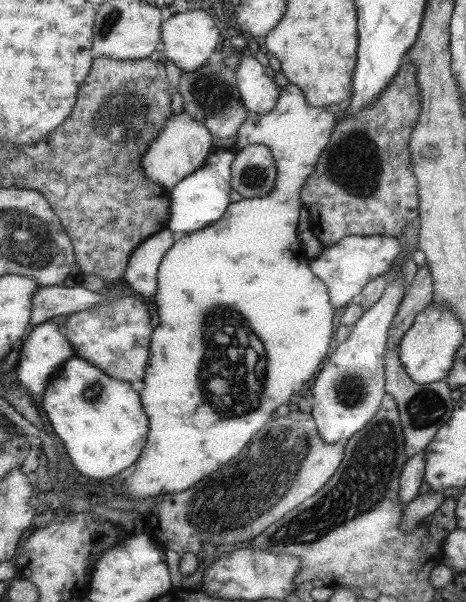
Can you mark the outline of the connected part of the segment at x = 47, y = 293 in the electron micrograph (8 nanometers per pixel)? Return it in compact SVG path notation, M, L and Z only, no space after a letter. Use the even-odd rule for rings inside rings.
M39 286L31 298L30 318L26 331L33 326L47 322L55 315L79 313L101 303L101 291L91 292L83 286L59 287Z

